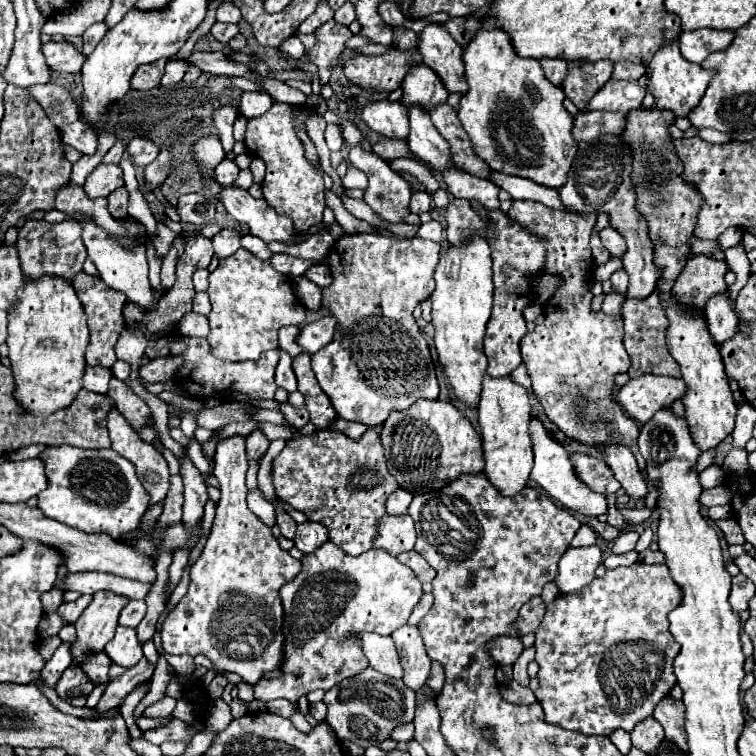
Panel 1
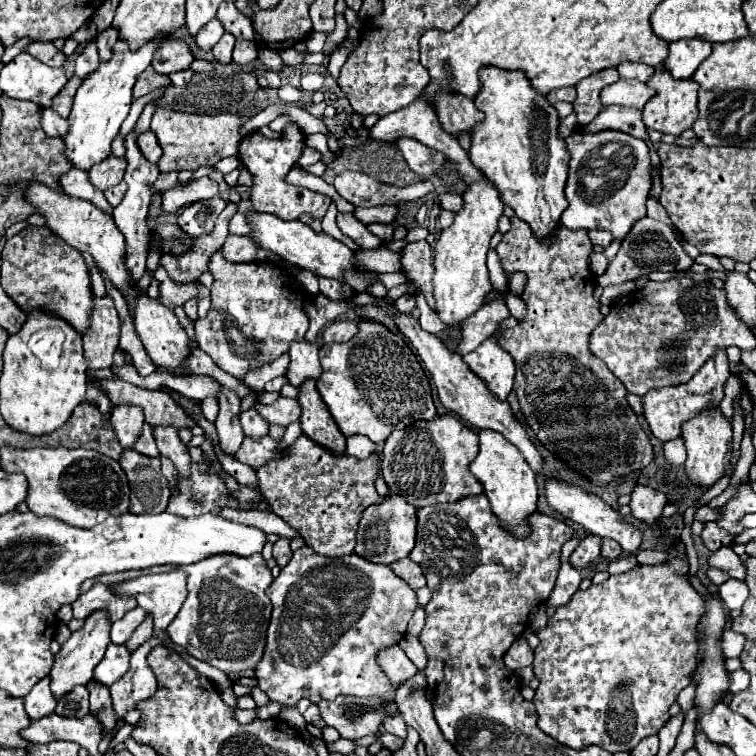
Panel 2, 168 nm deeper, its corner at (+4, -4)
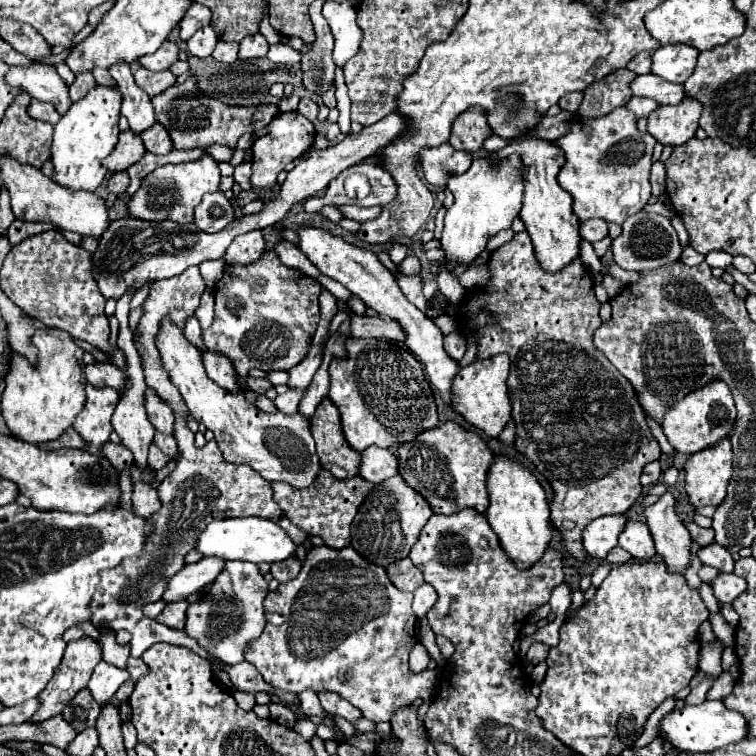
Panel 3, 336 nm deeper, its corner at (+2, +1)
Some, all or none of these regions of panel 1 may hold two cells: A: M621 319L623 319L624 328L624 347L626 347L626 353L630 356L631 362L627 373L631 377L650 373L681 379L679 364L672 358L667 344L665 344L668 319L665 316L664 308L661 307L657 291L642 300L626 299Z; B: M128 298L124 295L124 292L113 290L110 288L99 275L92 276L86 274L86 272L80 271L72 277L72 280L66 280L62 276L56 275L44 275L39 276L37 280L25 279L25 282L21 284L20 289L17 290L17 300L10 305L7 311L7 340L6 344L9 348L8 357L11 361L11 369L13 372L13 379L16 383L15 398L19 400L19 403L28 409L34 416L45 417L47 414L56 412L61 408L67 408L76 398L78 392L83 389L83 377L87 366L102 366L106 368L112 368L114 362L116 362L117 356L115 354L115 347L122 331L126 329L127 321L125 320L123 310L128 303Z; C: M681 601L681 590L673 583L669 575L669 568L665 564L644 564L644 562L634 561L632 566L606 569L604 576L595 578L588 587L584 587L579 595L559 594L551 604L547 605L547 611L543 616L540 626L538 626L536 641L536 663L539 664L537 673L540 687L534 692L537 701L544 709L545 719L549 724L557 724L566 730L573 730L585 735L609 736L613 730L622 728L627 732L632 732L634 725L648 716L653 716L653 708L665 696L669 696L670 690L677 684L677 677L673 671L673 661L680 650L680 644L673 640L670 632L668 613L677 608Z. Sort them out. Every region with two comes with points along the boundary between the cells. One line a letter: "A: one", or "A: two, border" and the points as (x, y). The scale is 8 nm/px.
A: one
B: two, border (71, 281), (70, 283), (86, 316), (89, 339), (84, 360), (87, 365)
C: one

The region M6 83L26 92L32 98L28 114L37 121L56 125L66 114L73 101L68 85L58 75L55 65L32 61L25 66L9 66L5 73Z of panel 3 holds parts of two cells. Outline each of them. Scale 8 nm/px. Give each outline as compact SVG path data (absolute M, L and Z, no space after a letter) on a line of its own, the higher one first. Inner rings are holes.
M32 61L25 66L9 66L5 80L15 89L26 92L30 98L54 105L62 116L73 102L70 100L68 85L58 75L55 65L50 63Z
M32 98L32 102L28 107L28 114L36 119L37 121L44 121L51 123L52 126L56 125L62 115L59 115L58 110L54 105L51 105L48 102L37 101L36 99Z

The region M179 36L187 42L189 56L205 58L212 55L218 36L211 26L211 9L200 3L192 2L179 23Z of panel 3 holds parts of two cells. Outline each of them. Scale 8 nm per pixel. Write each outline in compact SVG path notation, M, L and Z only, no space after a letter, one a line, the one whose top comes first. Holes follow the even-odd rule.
M192 2L179 23L180 39L188 42L192 35L198 32L198 29L206 25L211 25L211 9L200 3Z
M206 25L202 29L198 29L198 32L194 33L189 39L187 53L195 58L209 57L218 44L218 40L214 28L211 25Z

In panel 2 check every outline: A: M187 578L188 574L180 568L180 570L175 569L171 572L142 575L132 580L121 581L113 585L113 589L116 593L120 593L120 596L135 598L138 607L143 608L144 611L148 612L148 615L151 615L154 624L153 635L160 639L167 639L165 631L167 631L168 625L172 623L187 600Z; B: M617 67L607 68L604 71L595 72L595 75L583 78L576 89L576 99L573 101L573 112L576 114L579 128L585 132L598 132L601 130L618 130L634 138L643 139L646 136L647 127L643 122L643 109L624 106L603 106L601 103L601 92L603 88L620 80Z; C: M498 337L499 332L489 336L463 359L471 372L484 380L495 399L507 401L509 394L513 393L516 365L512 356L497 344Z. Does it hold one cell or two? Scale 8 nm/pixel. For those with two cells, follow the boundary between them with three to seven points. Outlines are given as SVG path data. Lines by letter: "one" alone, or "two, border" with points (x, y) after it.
A: one
B: two, border (605, 106), (589, 124), (582, 128)
C: one

